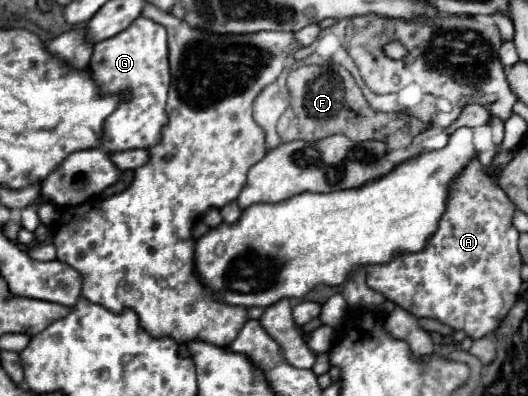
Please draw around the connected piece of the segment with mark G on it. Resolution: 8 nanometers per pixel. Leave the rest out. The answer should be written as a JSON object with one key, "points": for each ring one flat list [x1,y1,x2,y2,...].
{"points":[[136,18,128,30,94,44,94,54,88,70,102,94,132,94,130,100,124,100,118,110,106,120,104,126,104,142,102,148,106,152,148,148,160,140,160,130,166,122,166,94,170,86,170,70,168,70,168,42,164,26,152,22,150,18]]}

